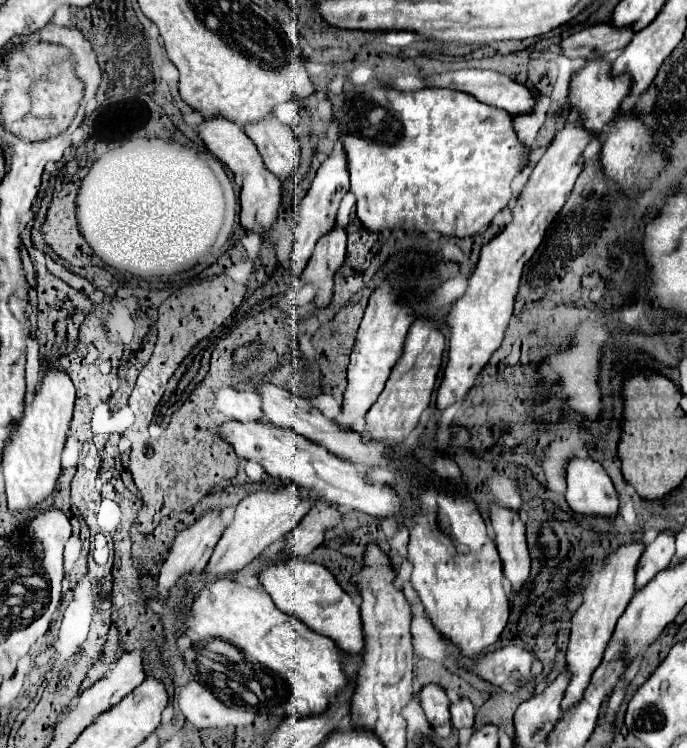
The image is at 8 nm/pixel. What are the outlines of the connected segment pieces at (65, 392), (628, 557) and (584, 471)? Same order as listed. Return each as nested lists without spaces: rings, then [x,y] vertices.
[[[45,368],[41,386],[33,392],[31,404],[25,406],[23,418],[11,432],[3,450],[1,470],[5,476],[7,500],[11,512],[29,512],[55,492],[61,474],[61,450],[71,424],[75,388],[65,370]]]
[[[629,542],[613,550],[601,564],[601,568],[593,570],[591,582],[583,590],[583,604],[579,610],[571,616],[571,640],[567,646],[567,672],[569,672],[569,686],[565,690],[561,712],[571,710],[577,706],[583,698],[585,688],[591,682],[591,674],[603,660],[603,652],[613,638],[613,630],[617,624],[617,618],[625,612],[627,604],[631,602],[635,594],[635,570],[639,564],[639,558],[645,550],[643,542]]]
[[[573,456],[567,464],[567,502],[577,514],[609,516],[617,514],[619,502],[611,478],[593,458]]]

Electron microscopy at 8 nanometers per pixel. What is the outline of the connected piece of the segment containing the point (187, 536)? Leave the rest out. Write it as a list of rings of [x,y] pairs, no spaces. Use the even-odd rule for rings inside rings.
[[[213,508],[213,510],[207,510],[201,518],[197,518],[187,530],[179,532],[171,550],[169,550],[169,556],[165,560],[165,564],[161,566],[161,572],[159,572],[159,598],[167,598],[169,594],[169,588],[173,588],[177,584],[177,580],[185,574],[185,572],[201,572],[205,570],[221,534],[223,534],[225,526],[223,526],[223,520],[221,520],[221,510],[219,508]]]

